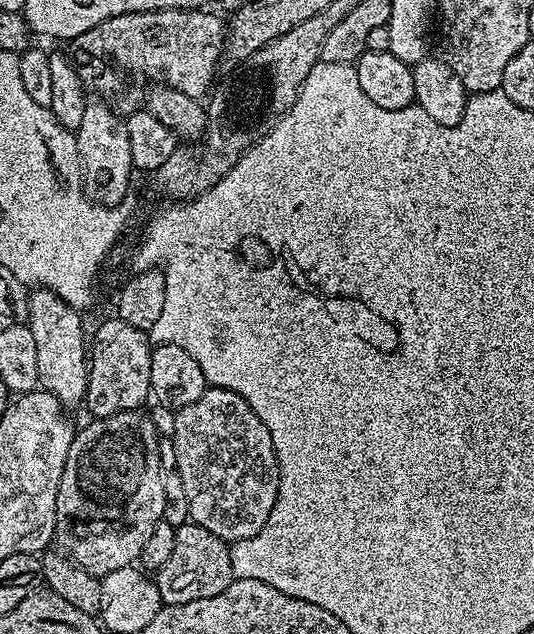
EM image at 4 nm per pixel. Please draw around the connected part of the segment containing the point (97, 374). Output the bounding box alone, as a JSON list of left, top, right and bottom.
[84,318,152,418]

